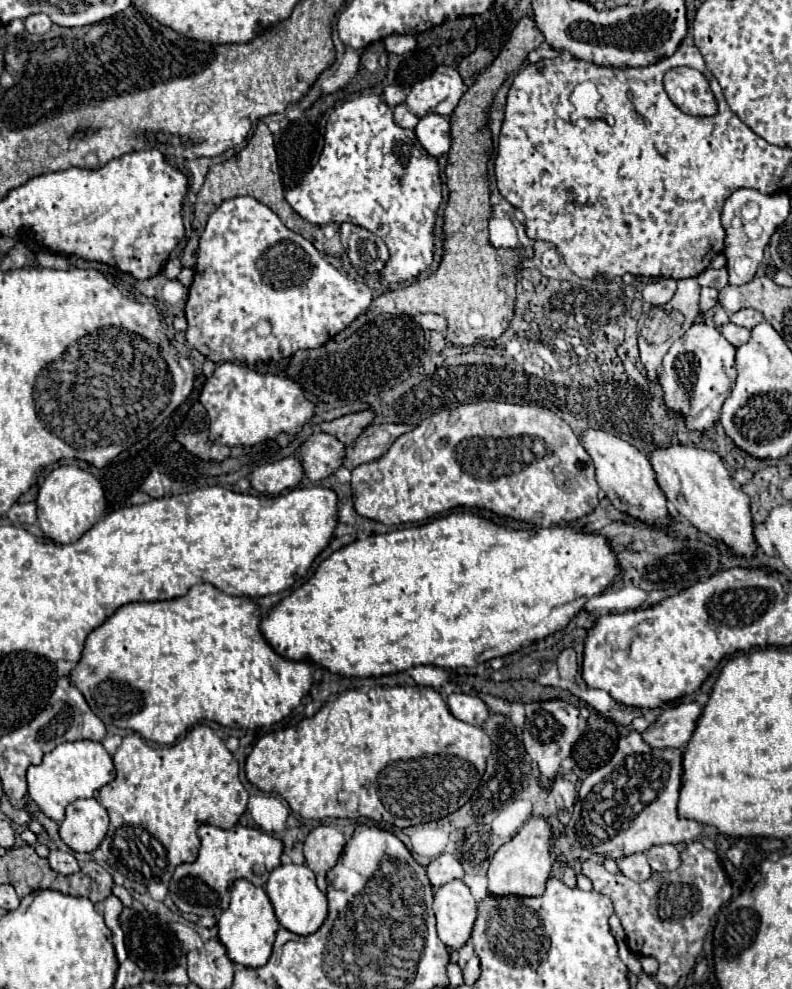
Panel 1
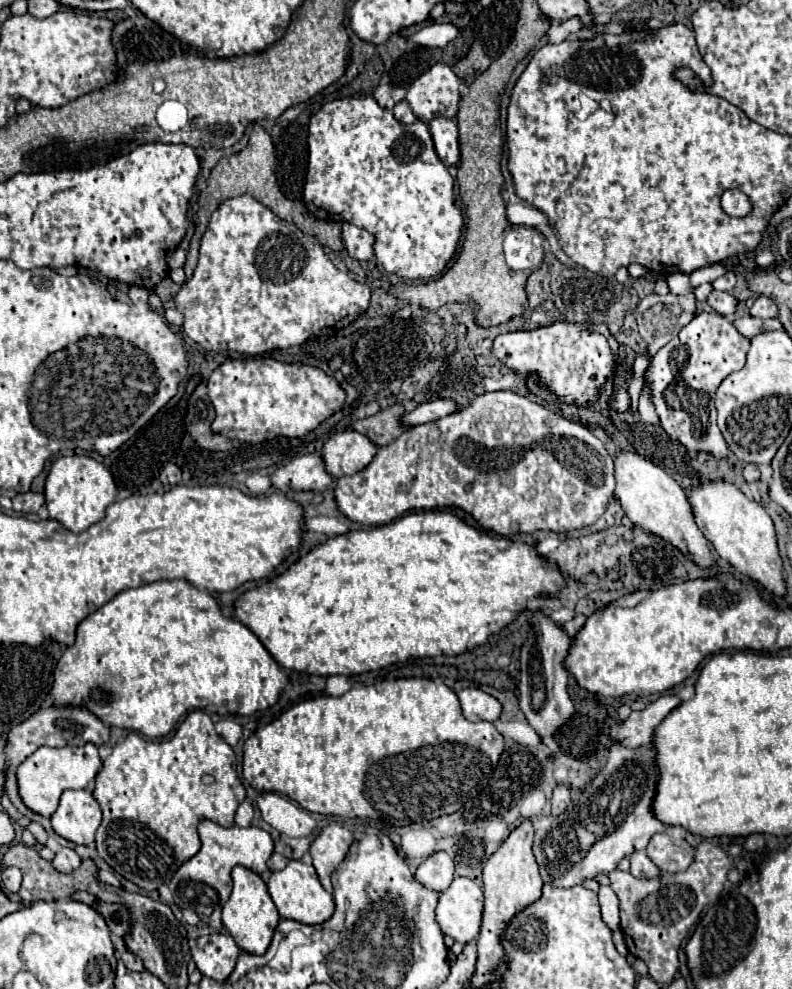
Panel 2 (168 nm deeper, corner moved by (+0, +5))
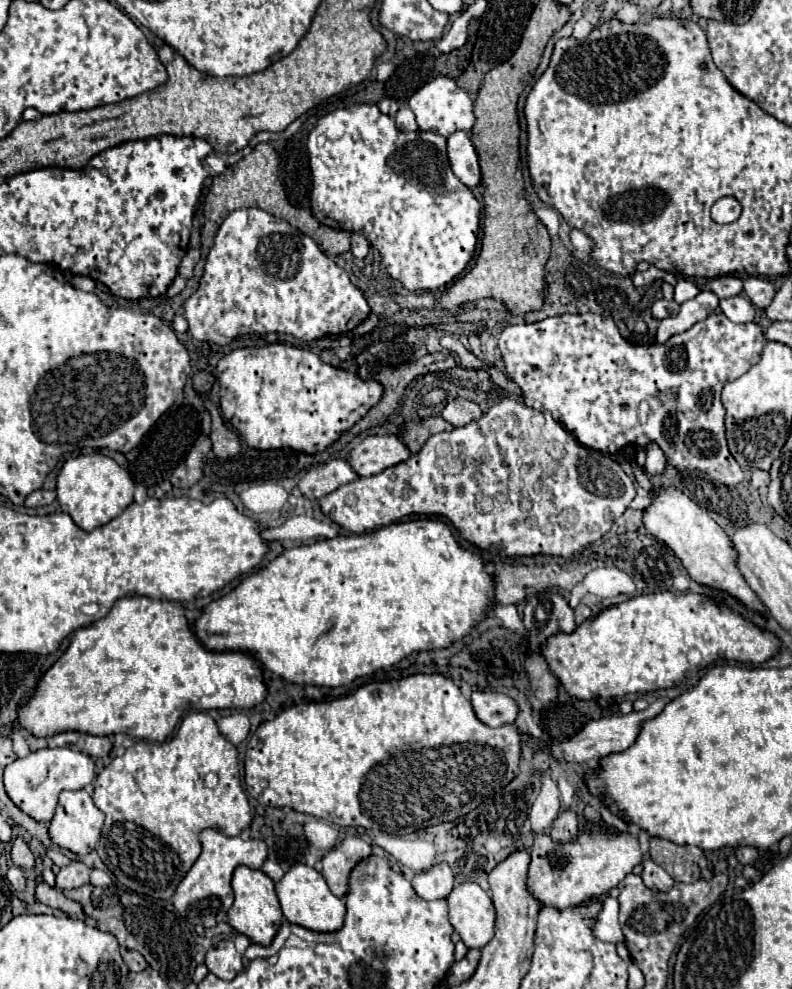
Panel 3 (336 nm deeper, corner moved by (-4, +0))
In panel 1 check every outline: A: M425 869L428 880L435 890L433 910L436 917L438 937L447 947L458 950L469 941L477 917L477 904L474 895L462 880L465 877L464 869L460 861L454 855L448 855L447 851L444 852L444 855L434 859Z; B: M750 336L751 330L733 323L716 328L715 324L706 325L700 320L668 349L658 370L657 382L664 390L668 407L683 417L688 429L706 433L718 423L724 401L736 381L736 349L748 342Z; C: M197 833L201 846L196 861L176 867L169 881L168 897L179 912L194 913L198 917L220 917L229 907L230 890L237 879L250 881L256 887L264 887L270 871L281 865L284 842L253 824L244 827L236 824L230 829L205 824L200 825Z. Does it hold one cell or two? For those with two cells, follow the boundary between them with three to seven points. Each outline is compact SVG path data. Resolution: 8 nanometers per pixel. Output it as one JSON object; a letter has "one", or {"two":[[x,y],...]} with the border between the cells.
{"A":{"two":[[461,880],[454,878],[434,889]]},"B":{"two":[[719,328],[719,332],[736,348]]},"C":"one"}

